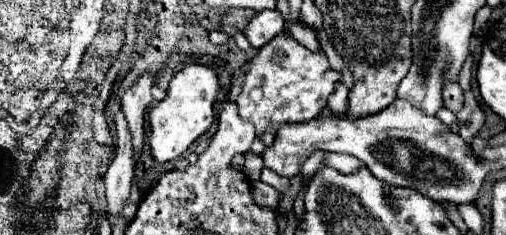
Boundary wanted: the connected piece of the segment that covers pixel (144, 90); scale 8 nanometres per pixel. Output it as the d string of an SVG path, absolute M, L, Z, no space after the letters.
M145 72L137 78L137 82L125 90L125 96L121 98L121 106L125 110L125 118L129 122L129 130L133 134L133 148L135 148L135 158L143 150L143 118L145 110L149 106L151 98L151 88L153 88L155 76L151 72Z

